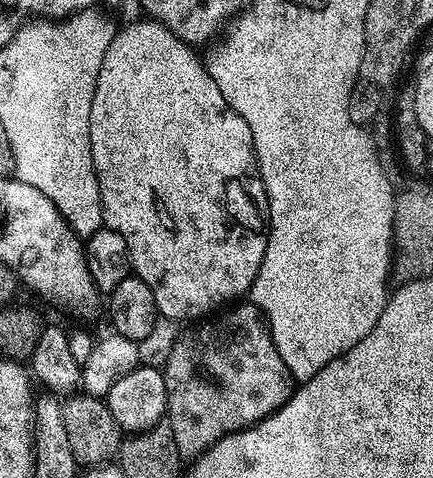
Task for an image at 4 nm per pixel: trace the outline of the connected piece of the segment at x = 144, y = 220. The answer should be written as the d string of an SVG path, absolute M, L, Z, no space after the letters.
M160 20L133 21L125 26L122 24L111 39L111 47L107 47L107 55L103 55L103 67L99 67L98 82L95 83L94 99L91 102L91 159L94 161L101 196L101 220L104 228L114 229L119 231L119 235L123 235L132 272L139 279L143 279L147 287L151 287L158 314L169 321L185 321L188 317L205 319L214 311L244 298L255 283L255 275L259 275L269 238L265 188L257 171L251 127L247 127L247 123L243 123L243 115L236 113L227 103L227 99L223 99L219 87L215 87L215 79L211 79L206 62L200 61L197 53L194 46L180 41L168 25L161 24Z

